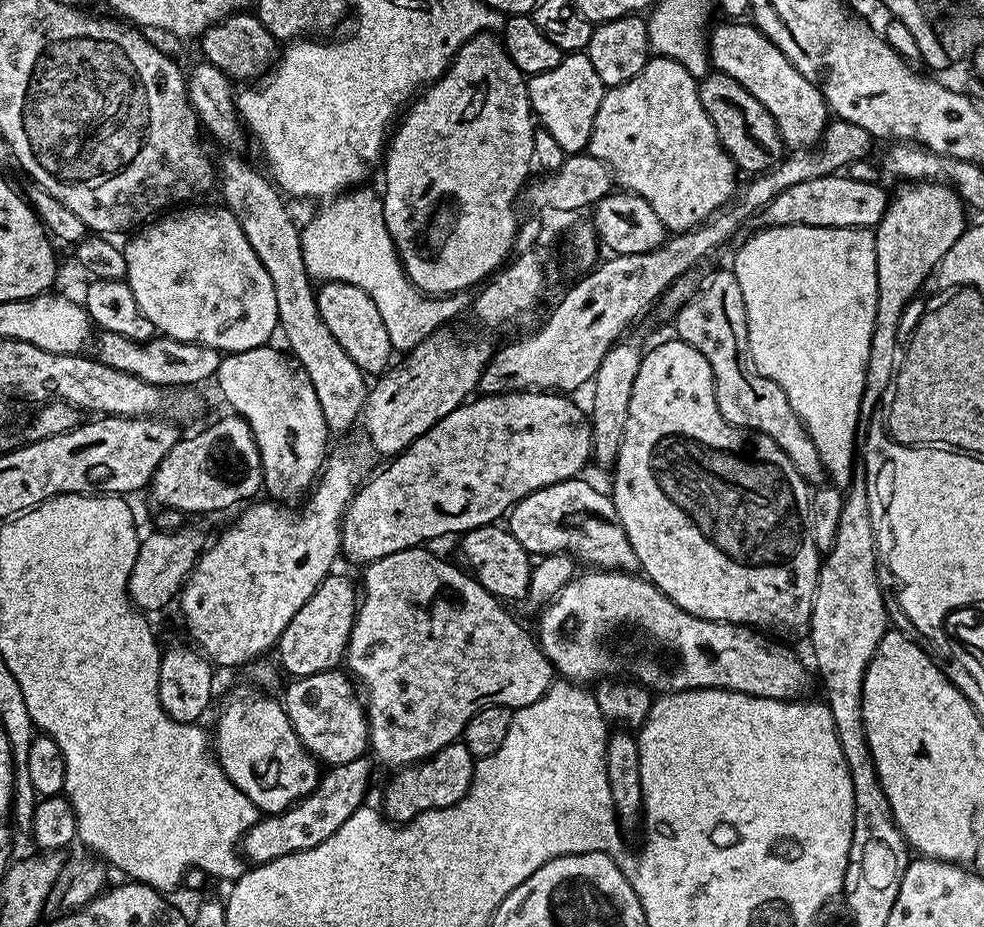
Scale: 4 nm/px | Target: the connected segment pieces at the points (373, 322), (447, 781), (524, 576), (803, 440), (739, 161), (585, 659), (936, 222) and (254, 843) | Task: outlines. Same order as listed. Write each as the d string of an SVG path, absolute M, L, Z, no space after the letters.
M329 280L315 289L316 305L322 322L338 338L338 346L354 358L354 362L365 374L380 374L389 367L394 353L390 346L390 334L386 334L386 326L382 322L382 314L378 314L378 306L366 290L358 290L358 286L350 286L346 282Z
M462 742L448 744L433 756L418 764L409 764L395 773L396 776L384 788L382 811L394 824L409 824L423 812L454 806L470 790L476 760Z
M496 522L484 524L481 528L463 533L459 540L460 552L465 560L463 563L490 595L501 602L523 601L527 597L534 560L522 546L522 542L518 542L518 538L508 532L507 527Z
M725 270L716 272L708 285L683 304L675 313L675 335L694 346L706 362L712 367L714 378L714 394L718 402L718 410L726 422L736 428L747 428L750 432L763 432L790 458L794 470L812 486L825 483L826 473L822 458L818 456L818 446L814 446L814 438L806 430L806 426L794 414L794 406L786 398L782 386L762 374L758 366L754 366L754 358L750 354L748 341L748 319L746 306L742 298L742 286L738 286L735 272Z
M712 70L699 81L698 87L700 101L706 114L710 114L710 122L714 122L720 145L732 155L732 161L741 173L757 174L779 164L786 155L785 142L770 110L766 110L766 106L762 106L762 102L758 102L758 98L754 98L746 86L726 74Z
M615 570L584 571L556 595L540 616L540 649L563 679L583 685L588 682L584 680L596 682L623 674L656 694L695 688L724 688L728 692L786 700L803 693L800 691L808 680L808 672L803 662L784 645L787 643L743 624L703 620L684 612L643 575Z
M922 179L904 182L900 186L896 193L891 193L888 209L874 229L878 262L878 306L874 314L874 334L870 338L870 358L866 362L866 382L860 403L860 418L864 422L868 422L875 414L876 403L883 396L885 399L893 383L898 367L898 353L902 348L900 319L904 308L917 297L916 291L923 286L924 279L935 273L946 250L958 242L966 227L966 205L951 185Z
M362 755L354 758L354 762L331 765L321 775L319 784L310 795L284 812L265 815L256 821L249 832L244 833L243 855L253 865L265 864L274 858L282 858L291 852L310 850L326 842L326 838L330 838L330 834L334 834L334 830L338 830L338 826L342 826L342 822L346 822L346 818L354 814L354 810L365 807L367 800L364 799L367 798L368 787L372 784L371 763L373 761L367 755Z

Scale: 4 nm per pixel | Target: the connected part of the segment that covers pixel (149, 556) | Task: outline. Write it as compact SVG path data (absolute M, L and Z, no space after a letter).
M190 526L180 527L176 532L150 532L149 536L145 535L141 539L138 558L134 558L134 570L128 583L129 598L145 614L153 614L179 597L180 589L196 565L196 559L206 547L203 534Z

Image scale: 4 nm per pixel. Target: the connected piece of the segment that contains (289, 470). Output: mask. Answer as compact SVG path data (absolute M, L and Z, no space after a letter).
M267 344L262 347L256 347L254 350L233 352L223 355L214 380L215 383L218 382L218 386L225 400L233 407L231 409L247 421L251 428L251 432L254 434L256 445L259 448L261 483L265 493L271 499L278 502L294 502L292 500L298 497L298 499L301 499L315 485L320 472L323 471L323 466L328 456L328 450L326 450L326 448L328 446L328 439L330 439L330 433L326 426L326 418L322 412L322 406L319 405L318 394L315 393L313 383L310 380L310 376L306 374L305 368L302 367L294 356L287 354L286 352L284 354L272 347L273 346Z

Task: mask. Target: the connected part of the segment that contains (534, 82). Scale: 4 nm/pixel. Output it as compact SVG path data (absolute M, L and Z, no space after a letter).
M587 51L570 52L561 55L554 70L546 70L537 76L527 77L528 97L539 127L553 136L554 142L562 146L566 154L575 154L587 149L590 134L594 130L594 118L606 91L594 62L590 62Z

